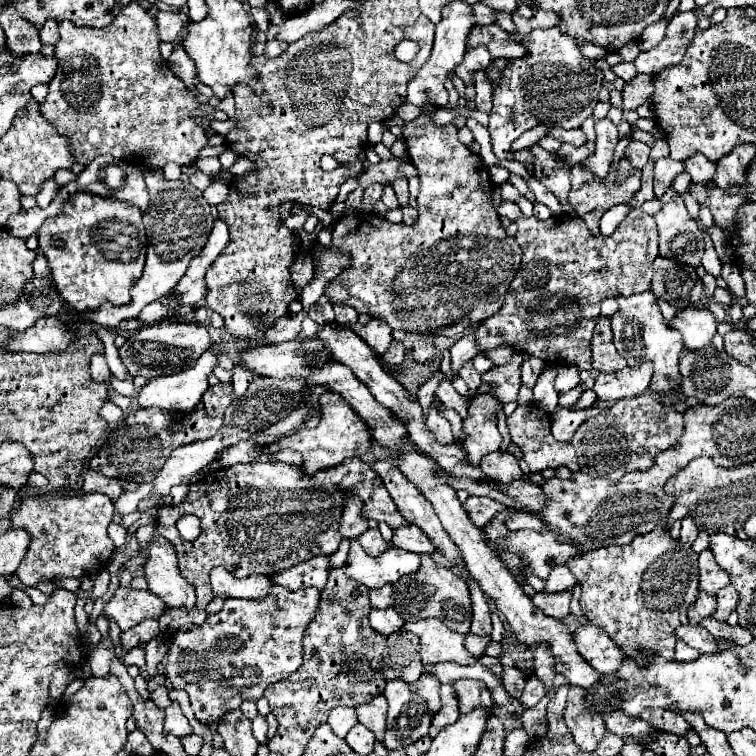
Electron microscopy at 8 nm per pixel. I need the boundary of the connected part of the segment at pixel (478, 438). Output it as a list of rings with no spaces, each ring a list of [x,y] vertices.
[[[479,394],[469,400],[469,412],[463,420],[467,440],[461,444],[475,466],[479,466],[479,460],[485,454],[495,452],[501,446],[501,434],[497,430],[499,408],[503,408],[503,404],[493,394]]]

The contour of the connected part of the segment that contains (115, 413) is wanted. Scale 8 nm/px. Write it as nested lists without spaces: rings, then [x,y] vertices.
[[[107,402],[107,404],[99,410],[99,416],[101,416],[105,422],[117,422],[117,420],[123,416],[123,410],[117,408],[115,404]]]

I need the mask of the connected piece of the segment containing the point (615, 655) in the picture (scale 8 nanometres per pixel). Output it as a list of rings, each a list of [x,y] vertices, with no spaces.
[[[587,624],[581,626],[575,632],[575,644],[579,648],[579,654],[597,670],[603,674],[615,674],[625,660],[625,654],[619,650],[619,646],[603,632],[599,626]]]

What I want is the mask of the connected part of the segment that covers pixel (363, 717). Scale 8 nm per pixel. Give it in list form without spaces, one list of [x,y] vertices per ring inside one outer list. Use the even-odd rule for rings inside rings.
[[[383,694],[371,698],[367,704],[359,704],[355,706],[357,710],[357,718],[363,726],[367,726],[377,740],[383,740],[383,732],[385,732],[385,714],[387,714],[387,700]]]

